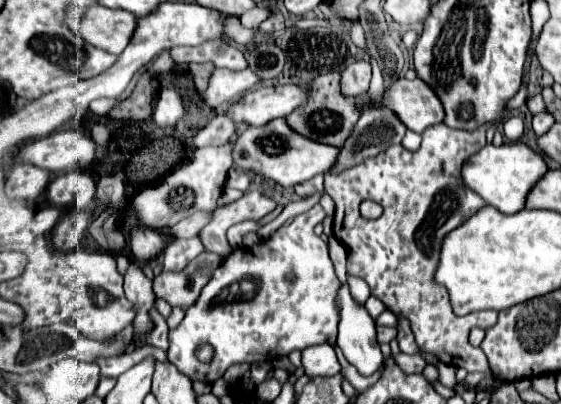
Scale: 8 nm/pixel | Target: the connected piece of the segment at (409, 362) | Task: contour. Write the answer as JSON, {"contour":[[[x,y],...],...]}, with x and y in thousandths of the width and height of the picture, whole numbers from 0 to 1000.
{"contour":[[[711,876],[711,881],[704,881],[704,891],[708,891],[708,901],[725,921],[725,926],[750,926],[754,921],[754,911],[761,906],[761,896],[747,881],[747,876]]]}

